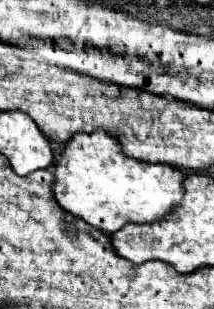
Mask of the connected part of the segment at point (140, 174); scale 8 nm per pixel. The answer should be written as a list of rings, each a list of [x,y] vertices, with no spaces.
[[[106,131],[78,133],[62,151],[60,161],[54,163],[52,193],[56,203],[84,219],[102,233],[116,233],[126,223],[148,223],[172,211],[174,203],[184,197],[186,175],[164,163],[146,163],[130,159],[120,153],[118,141]]]

